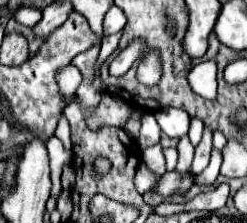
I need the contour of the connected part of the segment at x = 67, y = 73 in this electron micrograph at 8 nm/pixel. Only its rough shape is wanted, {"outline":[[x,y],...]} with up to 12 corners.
{"outline":[[74,65],[56,73],[62,97],[70,99],[82,81]]}

